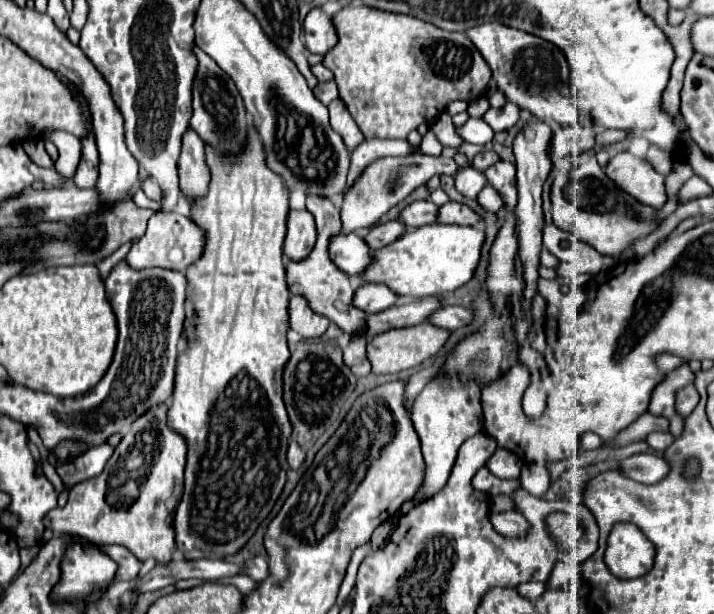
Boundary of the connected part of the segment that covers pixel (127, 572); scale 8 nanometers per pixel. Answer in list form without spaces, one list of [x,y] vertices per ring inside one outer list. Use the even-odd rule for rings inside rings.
[[[104,545],[102,549],[120,565],[116,581],[120,581],[120,579],[136,579],[138,577],[142,561],[136,559],[136,555],[132,555],[128,549],[124,549],[124,545]]]

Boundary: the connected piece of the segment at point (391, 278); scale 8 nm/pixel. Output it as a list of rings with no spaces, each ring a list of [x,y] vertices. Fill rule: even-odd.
[[[438,223],[422,225],[414,231],[404,231],[402,237],[398,237],[396,241],[392,241],[384,249],[372,251],[372,261],[370,261],[368,269],[364,269],[364,273],[358,279],[362,285],[364,283],[384,283],[400,297],[410,295],[414,299],[422,299],[422,297],[430,297],[430,295],[442,295],[442,293],[462,287],[464,283],[468,283],[472,279],[472,273],[480,261],[482,243],[484,243],[484,231],[480,227],[438,225]]]

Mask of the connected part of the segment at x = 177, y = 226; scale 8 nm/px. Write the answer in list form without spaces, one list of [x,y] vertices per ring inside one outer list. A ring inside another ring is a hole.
[[[154,213],[148,221],[144,237],[132,243],[132,249],[126,255],[126,263],[132,265],[132,269],[160,267],[186,273],[186,269],[196,263],[196,259],[200,259],[200,253],[204,253],[204,239],[204,229],[200,229],[190,217],[180,213]]]

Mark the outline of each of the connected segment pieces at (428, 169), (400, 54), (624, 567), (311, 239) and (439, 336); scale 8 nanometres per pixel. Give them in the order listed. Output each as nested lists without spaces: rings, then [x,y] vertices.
[[[414,155],[412,159],[404,157],[380,157],[372,161],[356,179],[356,183],[348,189],[342,203],[342,231],[350,233],[356,229],[370,229],[390,207],[404,201],[416,187],[426,185],[426,181],[434,175],[454,175],[458,165],[454,159],[446,157],[430,157],[430,155]]]
[[[348,5],[334,13],[332,21],[338,33],[338,45],[324,55],[324,65],[334,73],[340,99],[364,139],[406,139],[420,123],[432,123],[450,101],[462,99],[470,103],[480,97],[490,83],[492,71],[464,33],[444,31],[412,15],[388,13],[364,5]]]
[[[622,523],[612,529],[604,561],[612,575],[620,579],[636,579],[652,569],[652,543],[634,525]]]
[[[290,209],[286,221],[286,239],[284,253],[288,259],[304,259],[316,243],[316,225],[314,217],[306,209]]]
[[[424,321],[424,323],[414,325],[414,327],[390,329],[386,333],[380,333],[380,335],[372,337],[368,341],[366,355],[368,355],[368,361],[372,365],[372,373],[376,373],[376,375],[400,373],[404,369],[410,369],[410,367],[420,365],[428,357],[434,357],[442,349],[442,345],[444,345],[446,339],[448,339],[448,331],[438,329],[438,327],[430,325],[428,321]]]

